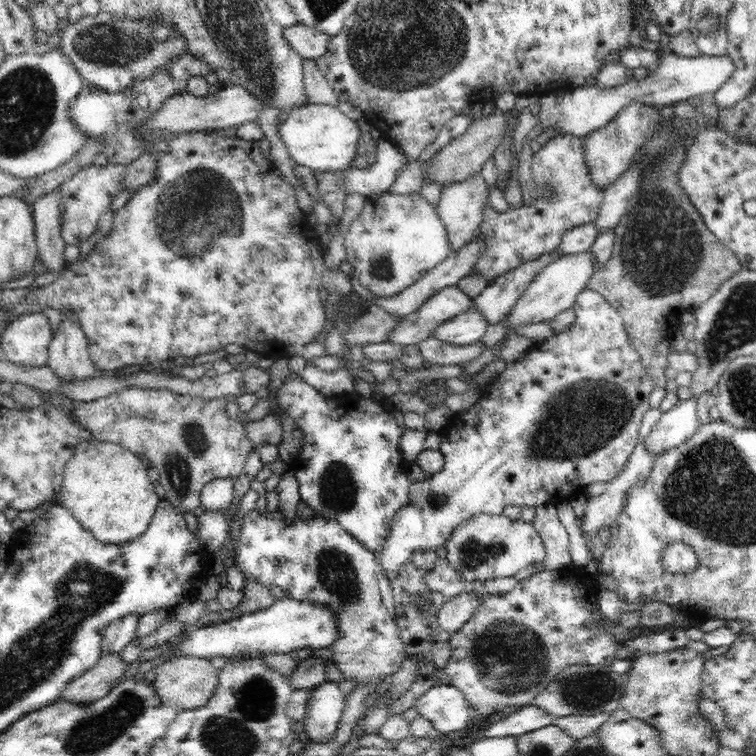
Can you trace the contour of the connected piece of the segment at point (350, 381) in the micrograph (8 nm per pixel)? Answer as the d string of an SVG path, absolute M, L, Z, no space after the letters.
M312 365L306 366L300 377L306 385L310 385L318 392L331 397L354 391L356 382L347 369L339 368L334 372L324 372L324 370Z

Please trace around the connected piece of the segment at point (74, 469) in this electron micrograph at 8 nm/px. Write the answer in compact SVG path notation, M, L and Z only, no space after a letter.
M86 440L75 447L63 472L62 505L96 540L122 544L146 532L160 497L138 454L114 443Z

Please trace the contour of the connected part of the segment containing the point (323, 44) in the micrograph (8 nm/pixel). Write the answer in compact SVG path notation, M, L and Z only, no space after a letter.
M300 22L285 28L283 33L288 45L300 55L302 60L312 59L316 61L326 52L328 42L331 39L328 33L316 31L314 27Z

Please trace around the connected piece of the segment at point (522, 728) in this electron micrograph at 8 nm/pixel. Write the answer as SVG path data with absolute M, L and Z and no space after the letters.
M524 705L504 720L488 726L484 737L522 736L522 734L528 734L528 732L534 732L534 730L552 724L554 719L552 715L538 706Z

